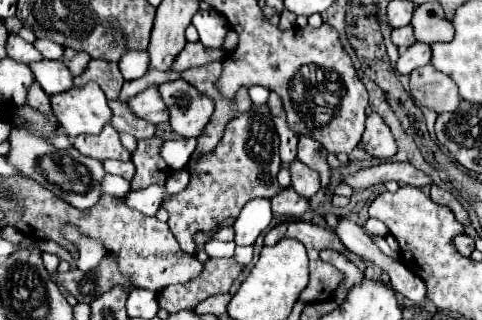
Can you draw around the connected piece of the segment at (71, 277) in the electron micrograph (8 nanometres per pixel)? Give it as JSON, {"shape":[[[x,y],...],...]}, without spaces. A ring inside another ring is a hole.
{"shape":[[[105,255],[99,269],[91,273],[83,273],[79,269],[69,269],[67,273],[55,273],[55,283],[81,303],[91,303],[93,299],[97,299],[97,295],[103,295],[113,285],[123,285],[127,291],[133,289],[133,285],[127,283],[123,275],[117,271],[113,255]]]}

